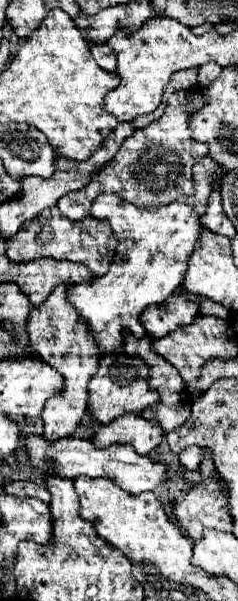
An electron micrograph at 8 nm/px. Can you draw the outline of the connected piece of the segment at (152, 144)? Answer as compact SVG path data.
M196 90L174 92L168 98L164 114L158 120L140 130L134 130L132 136L122 142L118 154L96 174L92 174L90 182L84 188L68 192L58 200L56 208L60 210L60 214L70 220L84 220L86 216L90 216L90 206L94 198L102 192L118 194L140 210L156 210L160 206L168 206L174 200L180 200L182 196L192 196L192 166L208 154L208 146L194 142L186 126L188 114L190 110L194 110L194 106L198 106L198 102L202 102L202 98L198 98Z

